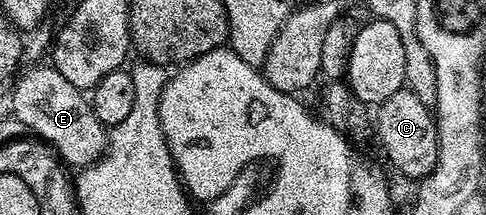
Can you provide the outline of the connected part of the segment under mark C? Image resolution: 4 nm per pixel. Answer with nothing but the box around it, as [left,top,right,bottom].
[375,88,439,183]

